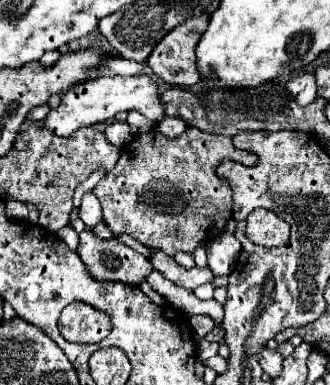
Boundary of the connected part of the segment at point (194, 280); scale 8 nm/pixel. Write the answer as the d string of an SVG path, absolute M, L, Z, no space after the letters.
M156 248L150 250L150 260L156 270L160 270L164 276L174 284L184 287L186 290L193 291L198 286L207 282L213 282L216 287L227 286L228 276L214 276L212 271L206 266L204 268L194 267L191 270L182 268L176 264L174 258L164 254L162 250L158 252Z

